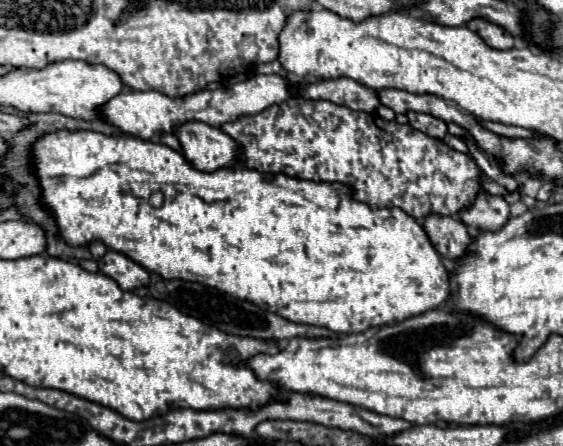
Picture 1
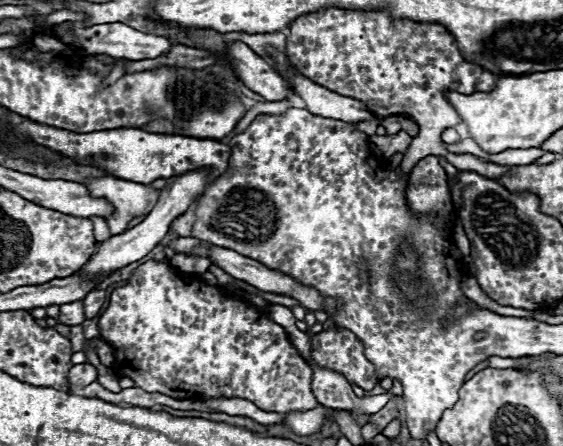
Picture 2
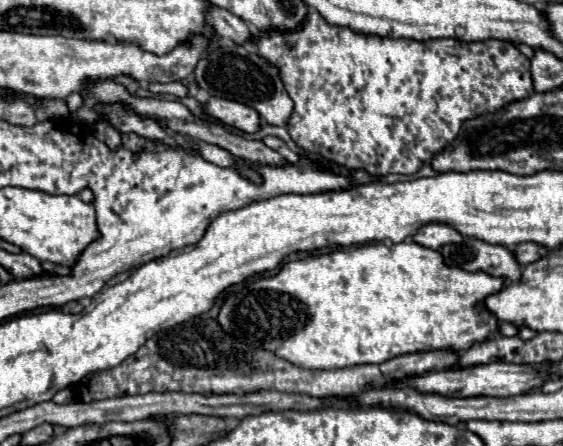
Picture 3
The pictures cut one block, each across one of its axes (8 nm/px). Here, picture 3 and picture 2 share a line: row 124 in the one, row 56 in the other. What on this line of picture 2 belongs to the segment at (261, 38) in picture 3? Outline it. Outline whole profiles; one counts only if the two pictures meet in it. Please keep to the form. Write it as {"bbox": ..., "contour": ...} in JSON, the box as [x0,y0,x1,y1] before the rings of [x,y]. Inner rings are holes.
{"bbox":[286,8,512,180],"contour":[[[326,8],[320,12],[310,12],[300,16],[296,22],[290,24],[290,34],[286,42],[286,56],[292,66],[298,68],[300,74],[310,78],[312,82],[348,98],[362,100],[374,114],[380,118],[402,114],[418,122],[420,134],[412,140],[408,150],[404,152],[402,160],[402,172],[410,172],[418,160],[424,156],[446,156],[450,164],[454,164],[458,170],[474,170],[486,178],[498,180],[504,174],[510,174],[512,168],[500,166],[500,164],[484,164],[478,158],[460,158],[458,154],[452,154],[444,148],[440,134],[446,128],[452,128],[460,122],[456,110],[448,104],[444,98],[444,90],[458,90],[460,94],[472,94],[472,92],[488,92],[494,88],[496,80],[500,76],[492,76],[492,72],[484,72],[484,68],[476,64],[468,64],[458,48],[454,36],[440,24],[424,24],[424,22],[412,22],[412,20],[394,20],[386,12],[352,12],[352,10],[340,10],[340,8]]]}

